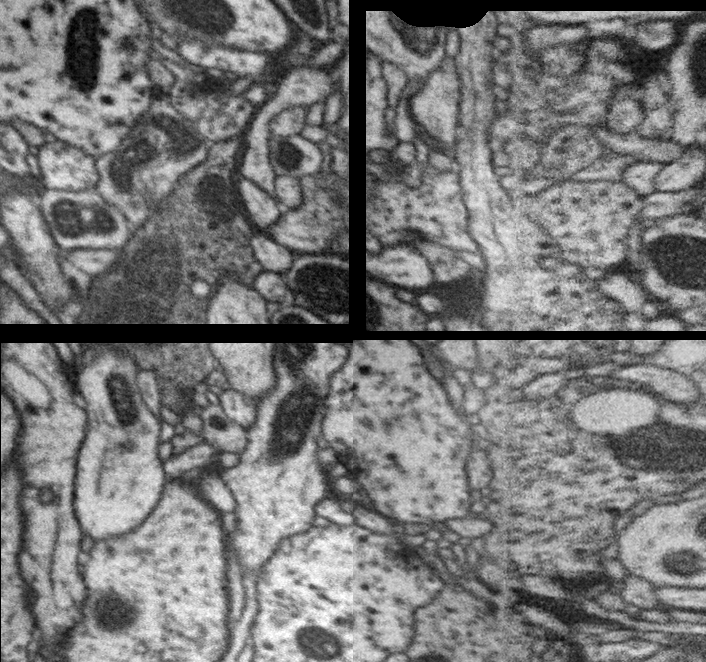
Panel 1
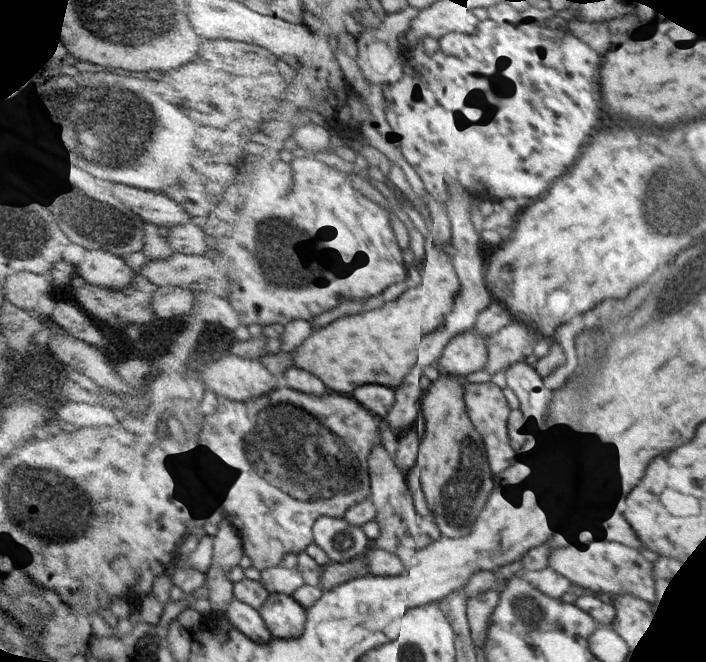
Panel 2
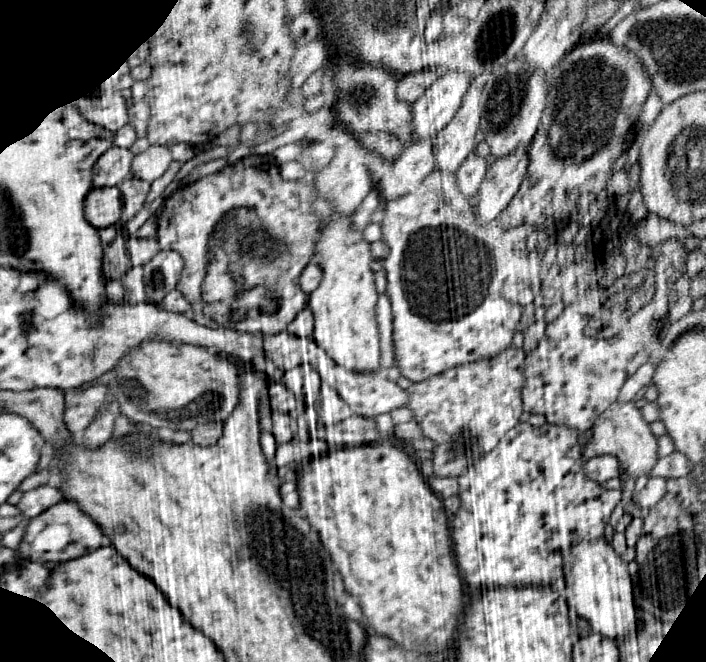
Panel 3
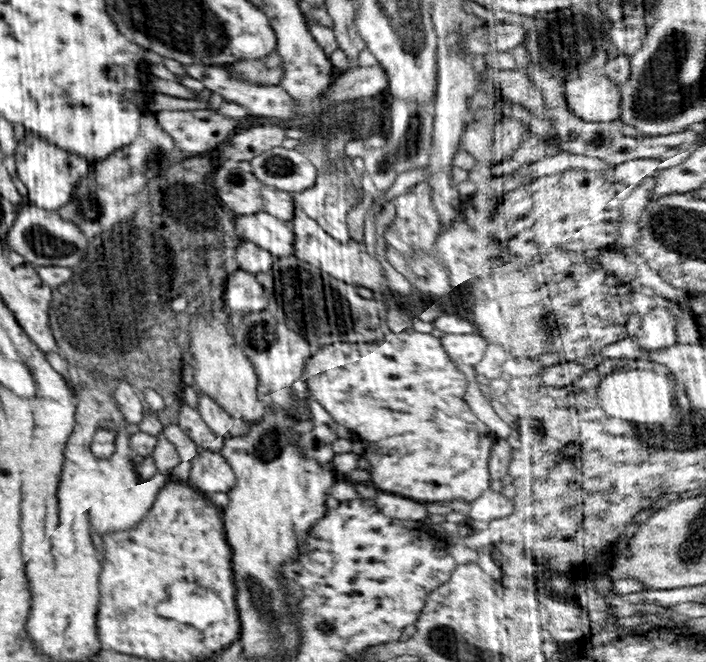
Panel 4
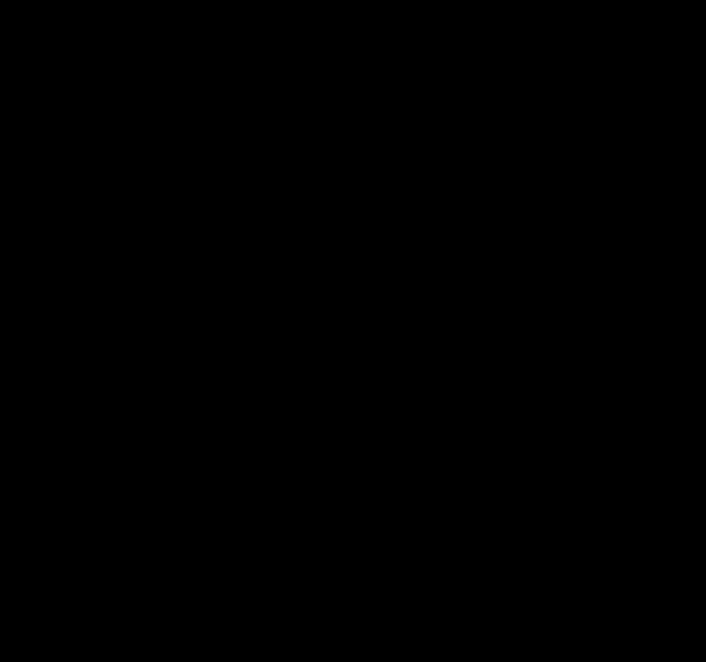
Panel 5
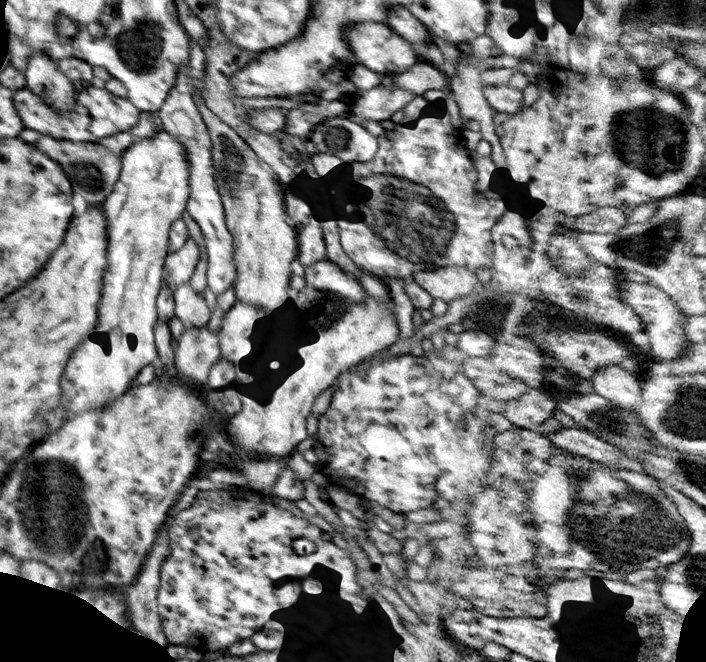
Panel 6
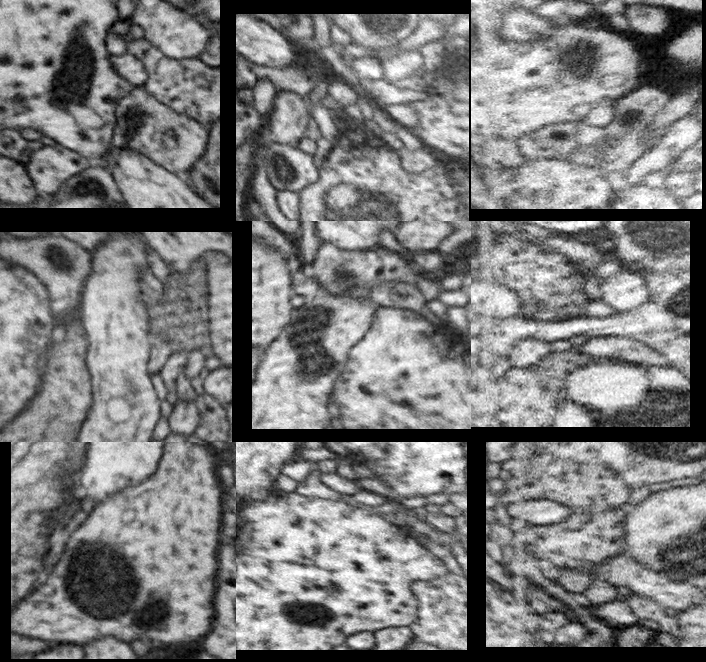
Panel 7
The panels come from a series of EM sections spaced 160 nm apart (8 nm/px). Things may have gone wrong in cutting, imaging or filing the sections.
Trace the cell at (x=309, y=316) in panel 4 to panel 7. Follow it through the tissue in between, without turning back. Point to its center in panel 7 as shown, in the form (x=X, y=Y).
(x=350, y=273)

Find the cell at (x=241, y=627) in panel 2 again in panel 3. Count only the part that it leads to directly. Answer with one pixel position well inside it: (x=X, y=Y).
(x=113, y=166)

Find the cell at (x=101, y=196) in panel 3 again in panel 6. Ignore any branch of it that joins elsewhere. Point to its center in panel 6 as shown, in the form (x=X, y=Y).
(x=381, y=50)

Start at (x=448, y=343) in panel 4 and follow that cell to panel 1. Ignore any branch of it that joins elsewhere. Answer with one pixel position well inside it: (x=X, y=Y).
(x=462, y=353)

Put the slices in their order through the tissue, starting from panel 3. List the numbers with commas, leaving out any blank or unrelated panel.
3, 2, 6, 7, 1, 4

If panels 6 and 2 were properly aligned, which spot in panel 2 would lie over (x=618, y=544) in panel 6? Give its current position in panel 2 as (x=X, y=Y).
(x=107, y=99)

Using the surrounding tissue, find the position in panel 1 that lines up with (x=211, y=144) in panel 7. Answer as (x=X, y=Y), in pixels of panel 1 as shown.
(x=222, y=152)

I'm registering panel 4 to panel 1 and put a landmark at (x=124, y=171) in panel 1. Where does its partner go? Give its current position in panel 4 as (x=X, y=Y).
(x=100, y=185)

